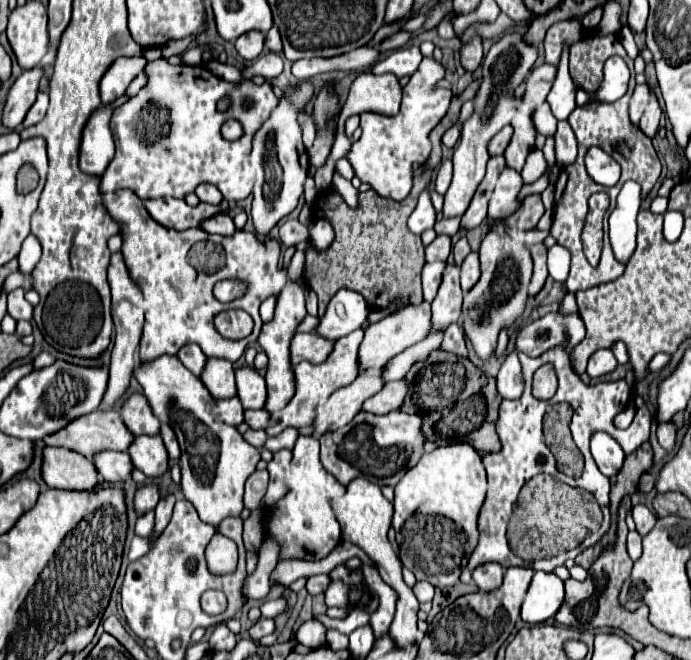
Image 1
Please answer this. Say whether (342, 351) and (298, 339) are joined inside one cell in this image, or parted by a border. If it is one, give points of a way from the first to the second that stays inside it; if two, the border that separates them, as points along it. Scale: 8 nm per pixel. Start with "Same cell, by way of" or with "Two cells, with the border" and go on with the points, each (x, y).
Two cells, with the border (292, 366), (296, 366), (304, 361), (312, 362), (313, 364), (324, 362), (333, 351), (334, 341)

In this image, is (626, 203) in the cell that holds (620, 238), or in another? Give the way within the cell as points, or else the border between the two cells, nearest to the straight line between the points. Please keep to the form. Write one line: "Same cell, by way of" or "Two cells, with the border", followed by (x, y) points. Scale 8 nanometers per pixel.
Same cell, by way of (622, 221)

